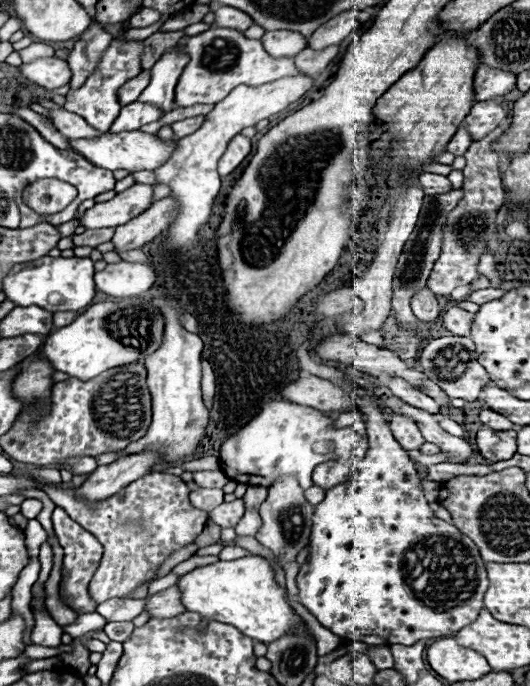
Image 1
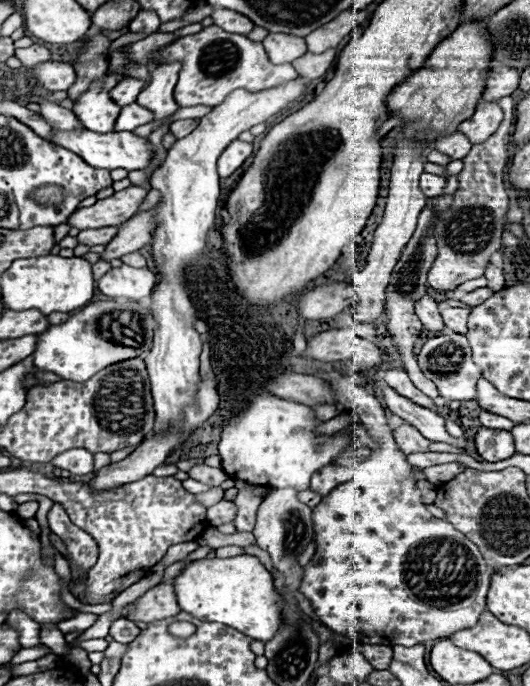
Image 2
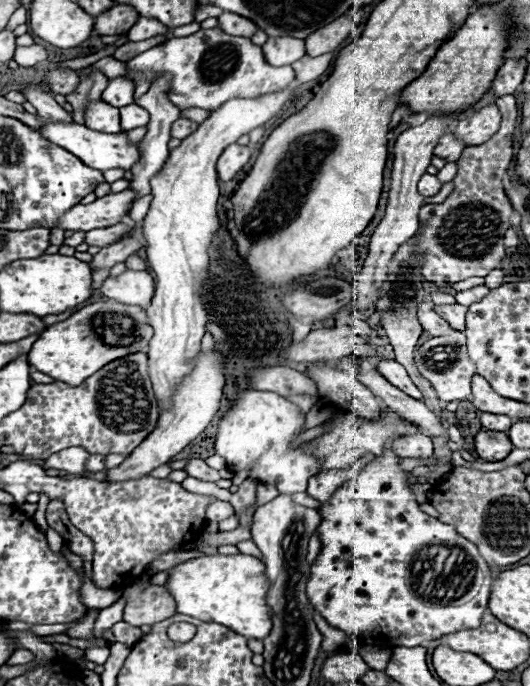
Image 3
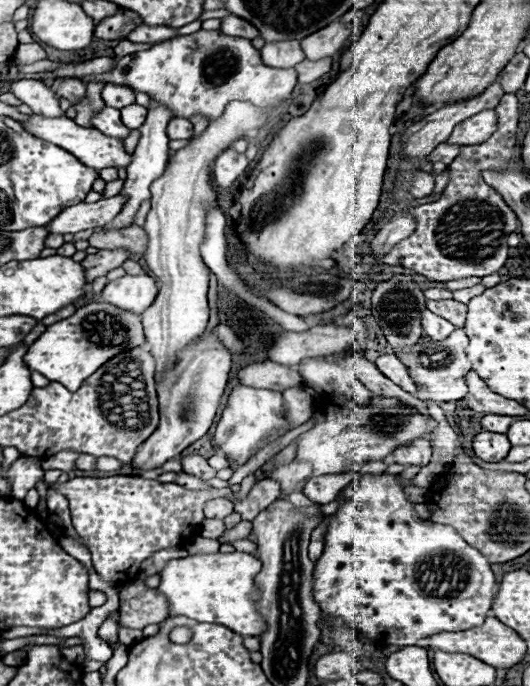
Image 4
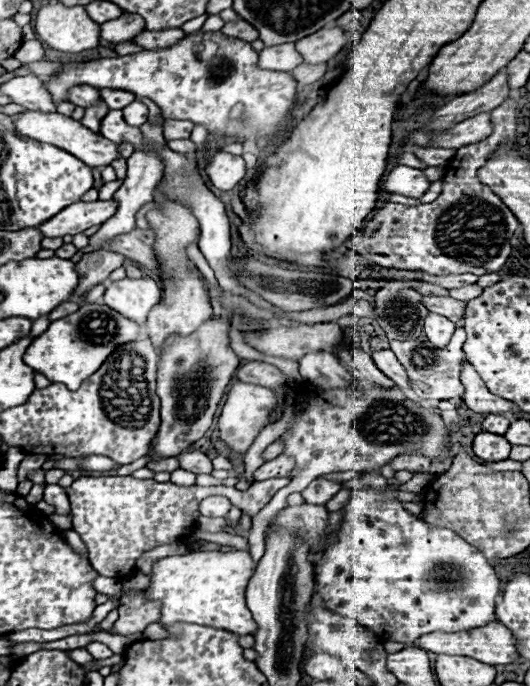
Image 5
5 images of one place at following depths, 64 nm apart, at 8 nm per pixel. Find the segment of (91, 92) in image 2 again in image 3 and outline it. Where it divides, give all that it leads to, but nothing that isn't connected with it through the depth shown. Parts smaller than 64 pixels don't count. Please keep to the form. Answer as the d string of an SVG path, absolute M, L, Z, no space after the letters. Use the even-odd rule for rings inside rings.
M104 100L100 102L92 102L92 106L86 108L86 126L98 132L106 132L106 134L118 134L124 132L120 130L120 114L116 108L108 106Z

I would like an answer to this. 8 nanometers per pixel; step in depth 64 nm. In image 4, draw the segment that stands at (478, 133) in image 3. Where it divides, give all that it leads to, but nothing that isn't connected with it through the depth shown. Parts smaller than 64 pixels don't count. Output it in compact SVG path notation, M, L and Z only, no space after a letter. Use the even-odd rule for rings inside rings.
M482 110L474 114L472 118L466 118L464 122L460 122L450 134L450 138L446 140L446 144L454 144L454 146L470 144L472 146L476 142L488 140L492 132L496 132L496 114L494 110Z

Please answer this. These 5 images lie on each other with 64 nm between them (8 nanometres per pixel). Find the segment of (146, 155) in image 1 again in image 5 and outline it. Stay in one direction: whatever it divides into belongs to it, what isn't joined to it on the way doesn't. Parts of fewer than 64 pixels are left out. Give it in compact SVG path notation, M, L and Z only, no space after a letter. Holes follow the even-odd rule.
M24 110L20 112L14 120L14 126L20 134L28 136L28 138L34 138L38 142L46 142L46 144L52 144L52 146L58 146L66 152L70 152L72 156L76 156L78 160L82 160L86 166L92 166L92 168L98 168L98 166L110 166L110 162L114 158L120 158L118 150L116 150L116 144L114 142L108 142L104 140L100 134L84 128L78 120L72 120L68 116L62 116L58 112L52 112L52 114L46 114L46 112L30 112L30 110Z

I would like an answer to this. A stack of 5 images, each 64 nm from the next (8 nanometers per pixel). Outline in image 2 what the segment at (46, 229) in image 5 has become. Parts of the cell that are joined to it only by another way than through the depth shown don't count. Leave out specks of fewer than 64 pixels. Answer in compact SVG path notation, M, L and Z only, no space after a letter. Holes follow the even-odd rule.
M130 186L126 190L114 192L110 198L96 200L96 204L86 208L76 208L76 212L68 218L68 224L78 230L104 228L104 226L120 226L130 220L140 202L146 198L148 190L140 186Z

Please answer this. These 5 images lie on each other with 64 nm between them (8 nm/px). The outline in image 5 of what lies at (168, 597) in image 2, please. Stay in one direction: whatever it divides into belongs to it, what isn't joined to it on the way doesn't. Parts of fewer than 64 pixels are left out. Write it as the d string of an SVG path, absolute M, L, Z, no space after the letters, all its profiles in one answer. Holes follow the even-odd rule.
M144 590L128 592L120 598L120 618L112 626L112 634L130 636L136 632L144 632L144 628L160 618L160 602L146 600Z

